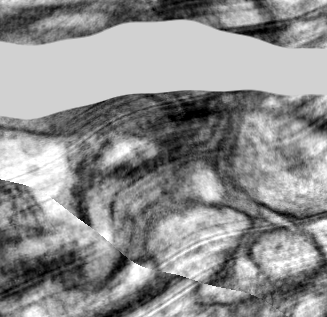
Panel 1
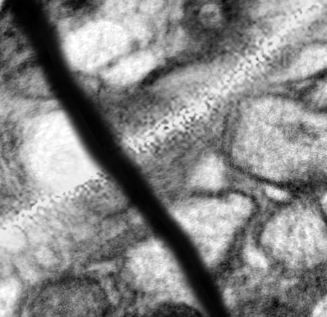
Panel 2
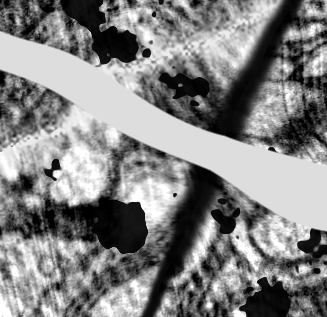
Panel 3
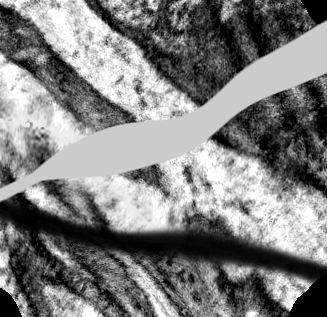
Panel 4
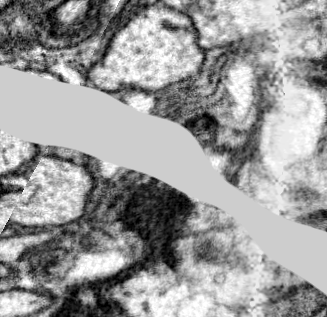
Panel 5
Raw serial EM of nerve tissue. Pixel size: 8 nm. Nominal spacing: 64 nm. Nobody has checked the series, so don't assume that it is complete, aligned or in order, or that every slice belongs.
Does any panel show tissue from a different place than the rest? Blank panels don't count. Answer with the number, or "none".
4

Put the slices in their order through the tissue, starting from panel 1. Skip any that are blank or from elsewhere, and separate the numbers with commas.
1, 2, 5, 3

